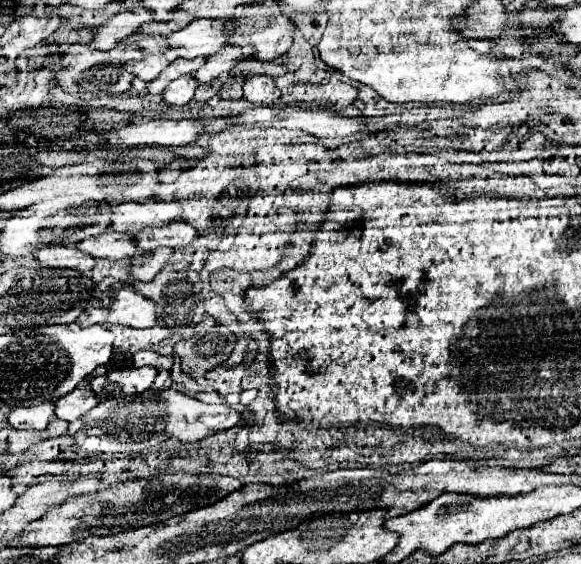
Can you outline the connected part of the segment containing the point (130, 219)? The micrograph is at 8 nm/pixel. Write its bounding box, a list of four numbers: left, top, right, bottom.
[111,202,183,232]

